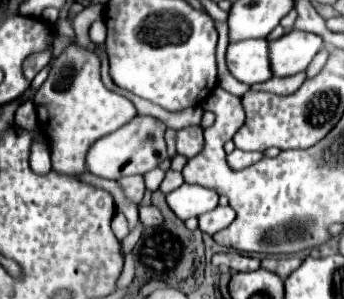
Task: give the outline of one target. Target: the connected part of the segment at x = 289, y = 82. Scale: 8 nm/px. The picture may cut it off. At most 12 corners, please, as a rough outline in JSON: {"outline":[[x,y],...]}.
{"outline":[[306,73],[292,77],[272,77],[252,85],[252,91],[276,95],[294,93],[306,79]]}

